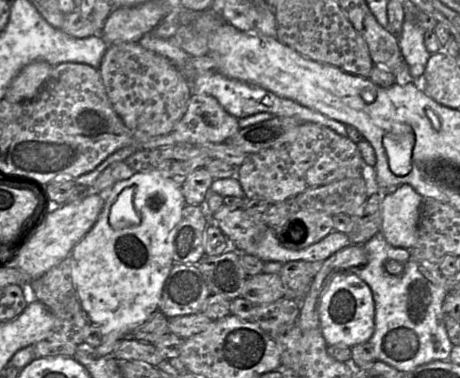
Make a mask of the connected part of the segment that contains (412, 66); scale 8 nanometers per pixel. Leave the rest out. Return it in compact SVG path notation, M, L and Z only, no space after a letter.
M404 20L401 33L397 37L403 61L408 65L413 81L421 81L432 54L424 45L424 31L413 21Z

